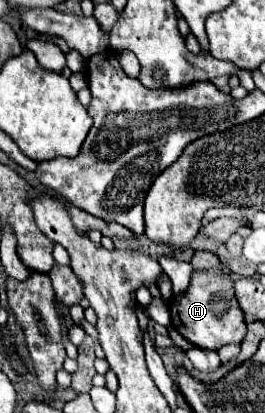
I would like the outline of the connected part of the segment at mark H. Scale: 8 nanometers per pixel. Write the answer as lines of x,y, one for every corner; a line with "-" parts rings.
222,267
194,273
188,291
170,303
170,315
172,327
200,349
220,349
230,343
240,345
246,335
244,313
234,299
232,281
228,279
228,273
222,271

